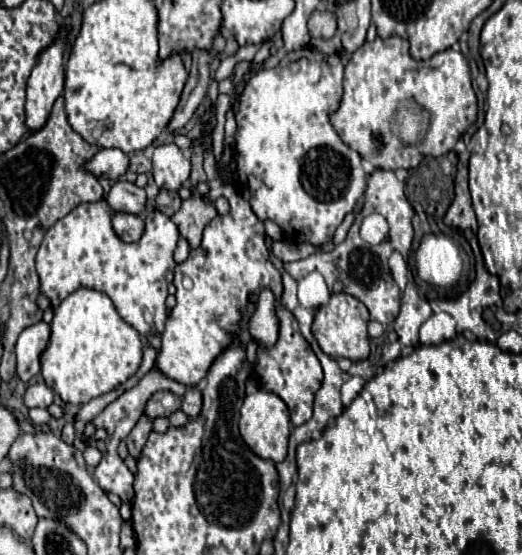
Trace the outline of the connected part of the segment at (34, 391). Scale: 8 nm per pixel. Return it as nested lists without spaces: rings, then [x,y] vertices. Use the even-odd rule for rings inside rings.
[[[38,381],[38,383],[34,383],[34,385],[30,385],[28,389],[26,389],[26,395],[24,395],[24,405],[28,407],[28,409],[32,409],[32,407],[50,407],[52,405],[52,401],[54,401],[54,393],[52,393],[52,389],[48,389],[42,381]]]

